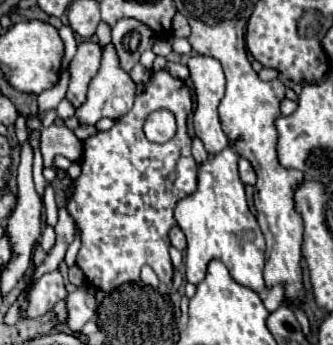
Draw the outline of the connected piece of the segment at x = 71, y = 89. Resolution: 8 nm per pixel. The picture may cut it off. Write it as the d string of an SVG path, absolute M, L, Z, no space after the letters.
M82 42L78 46L76 56L70 62L70 84L66 92L66 100L72 102L74 108L80 108L86 102L88 84L96 76L98 68L100 68L100 46L96 42Z

